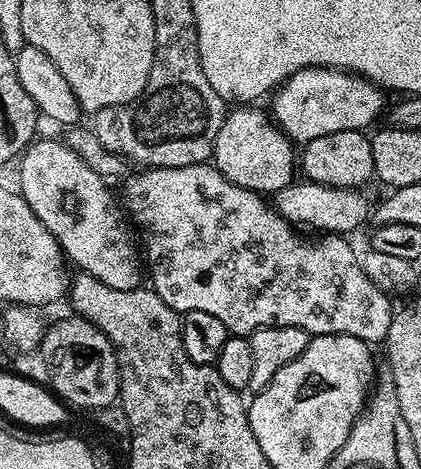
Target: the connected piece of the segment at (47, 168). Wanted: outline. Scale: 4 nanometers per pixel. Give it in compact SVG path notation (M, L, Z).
M53 138L34 140L25 147L20 155L21 186L19 193L25 202L39 216L39 220L55 236L61 245L61 253L70 263L77 265L78 271L90 274L95 280L107 284L107 288L135 290L143 282L143 258L139 253L139 242L131 229L126 211L119 205L119 198L109 191L110 183L100 178L77 153L66 146L64 141Z

